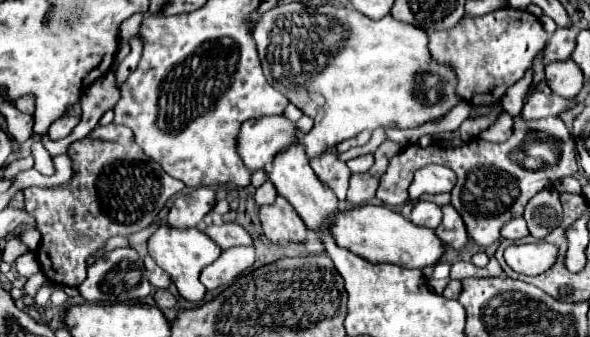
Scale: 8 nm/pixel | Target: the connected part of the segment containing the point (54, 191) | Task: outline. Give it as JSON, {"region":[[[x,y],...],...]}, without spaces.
{"region":[[[122,125],[96,127],[88,137],[68,147],[74,175],[56,187],[26,187],[26,211],[36,219],[42,243],[36,251],[46,279],[58,285],[78,287],[86,279],[86,257],[114,235],[130,235],[146,229],[166,201],[184,189],[184,183],[166,175],[134,143],[132,131]]]}

